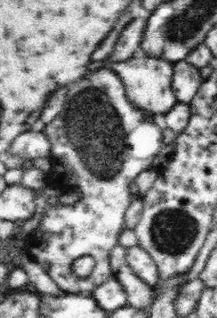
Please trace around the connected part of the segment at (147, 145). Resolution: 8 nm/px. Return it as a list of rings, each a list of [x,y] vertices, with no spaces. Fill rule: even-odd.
[[[101,63],[97,70],[89,70],[79,82],[69,84],[64,109],[58,119],[44,129],[53,145],[51,174],[65,176],[65,184],[76,186],[82,193],[82,198],[73,205],[58,202],[51,206],[41,216],[36,230],[25,239],[27,243],[22,250],[43,268],[65,294],[93,294],[97,286],[113,276],[108,254],[118,245],[119,235],[125,228],[124,212],[134,198],[129,184],[141,171],[152,168],[154,156],[164,146],[165,130],[159,115],[147,108],[141,108],[126,92],[124,80],[109,66]],[[84,254],[97,258],[97,264],[88,278],[78,278],[72,273],[72,265],[75,258]]]

